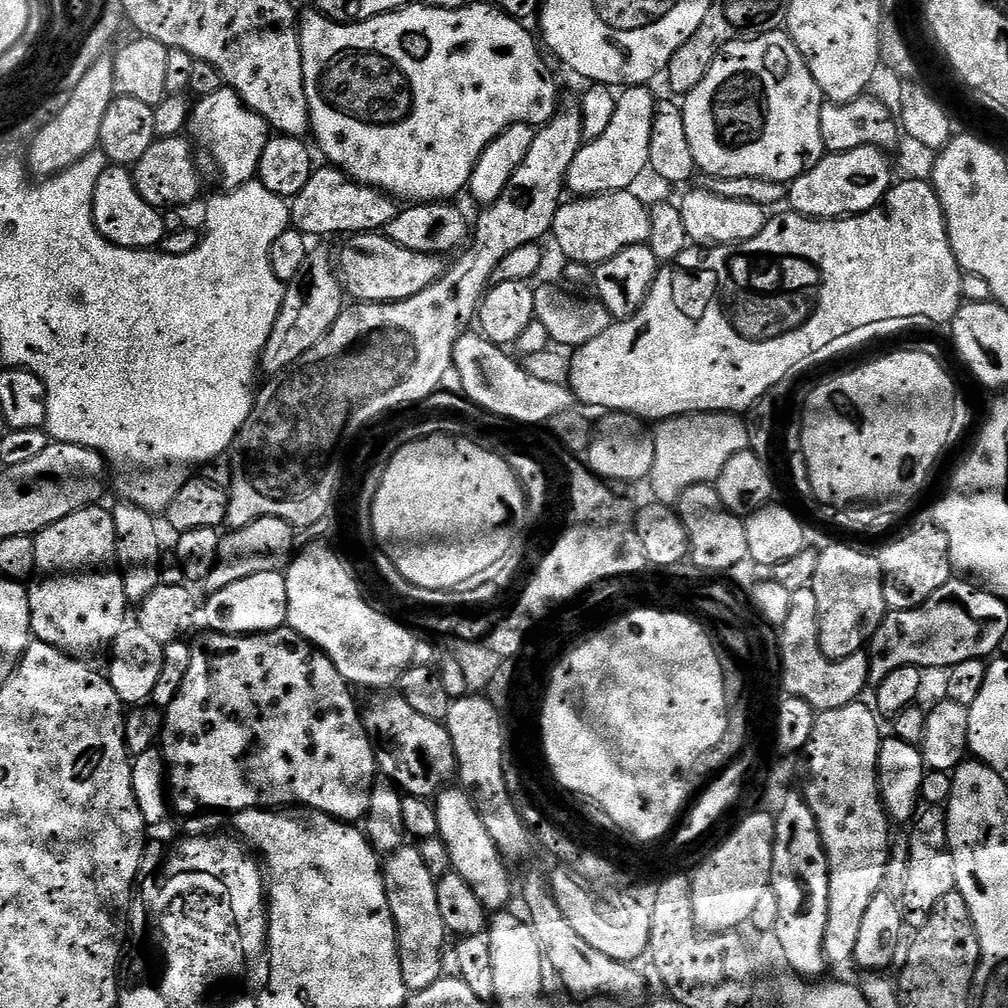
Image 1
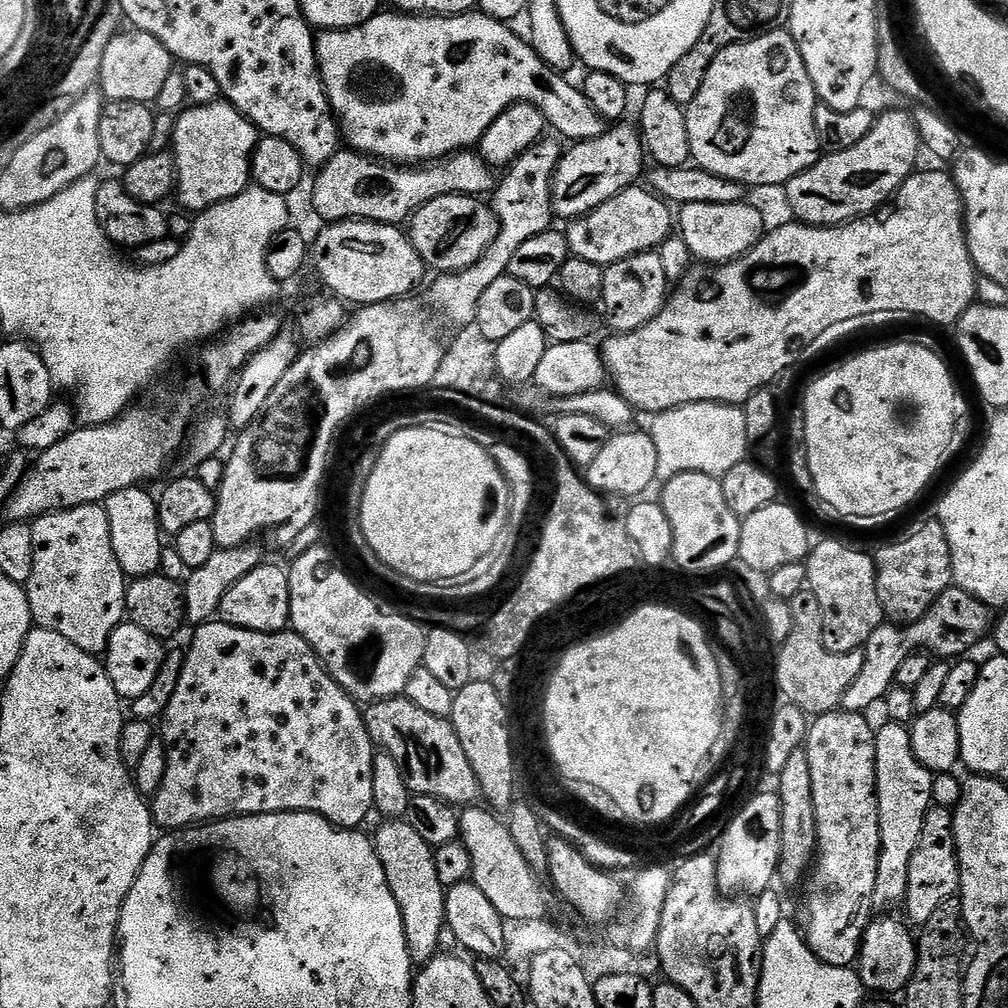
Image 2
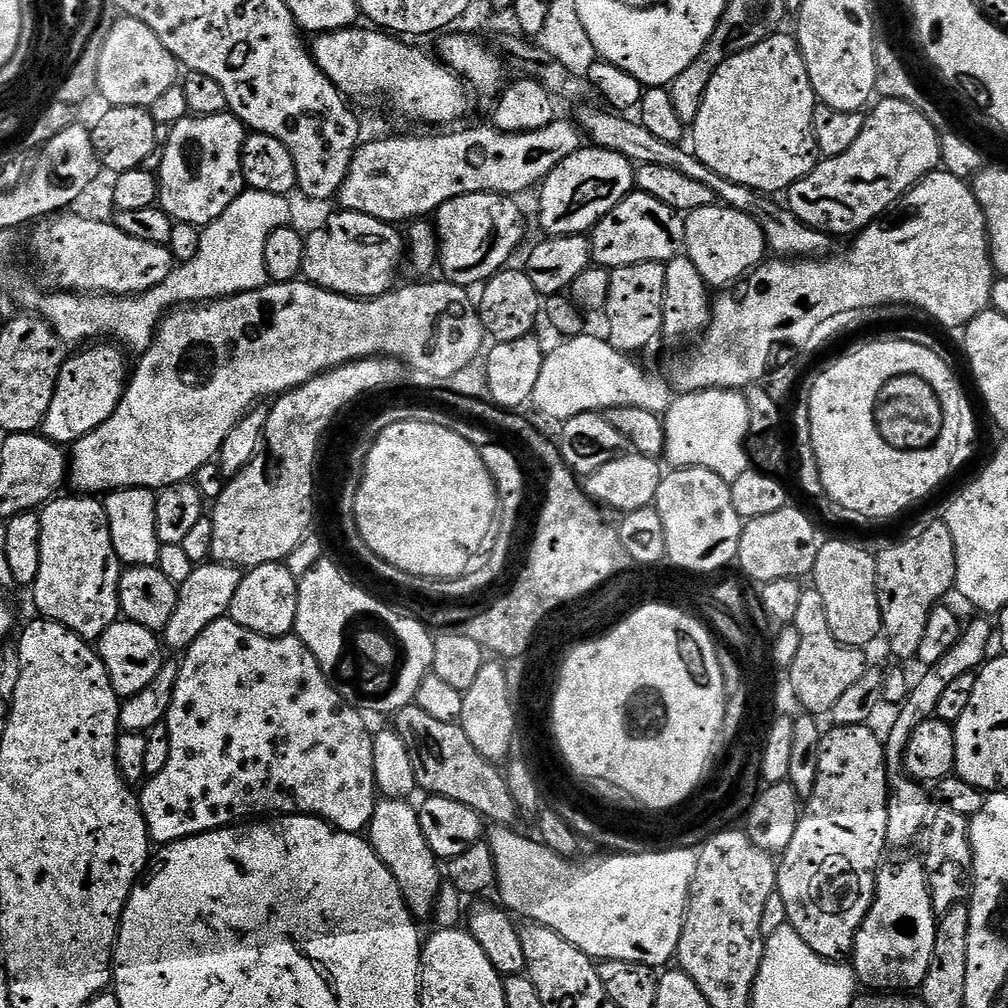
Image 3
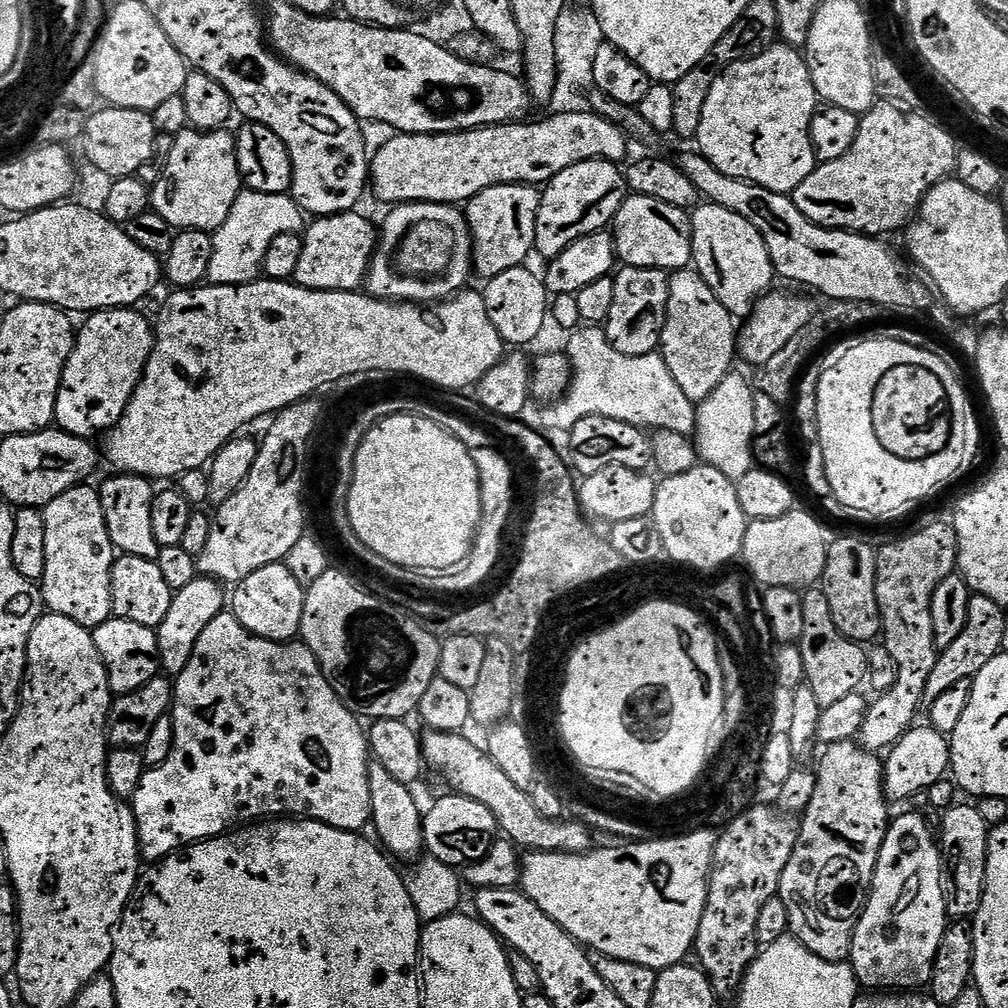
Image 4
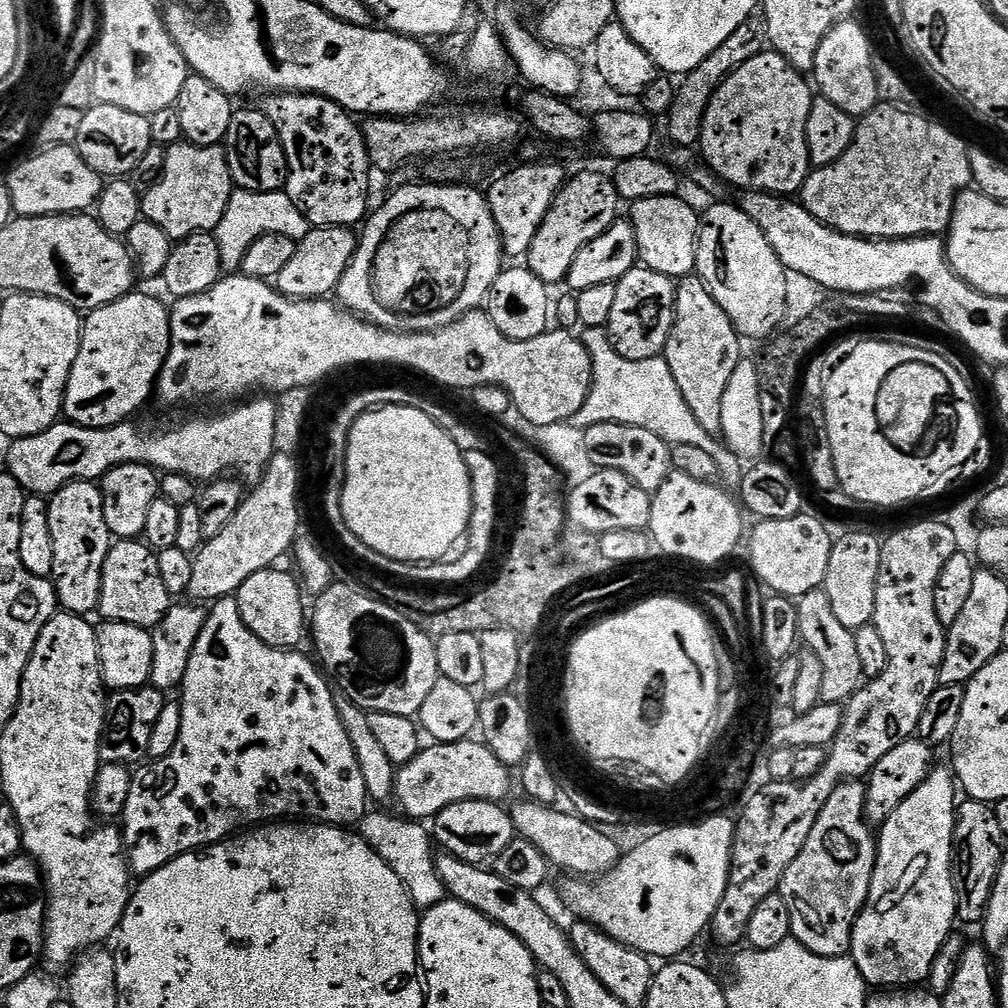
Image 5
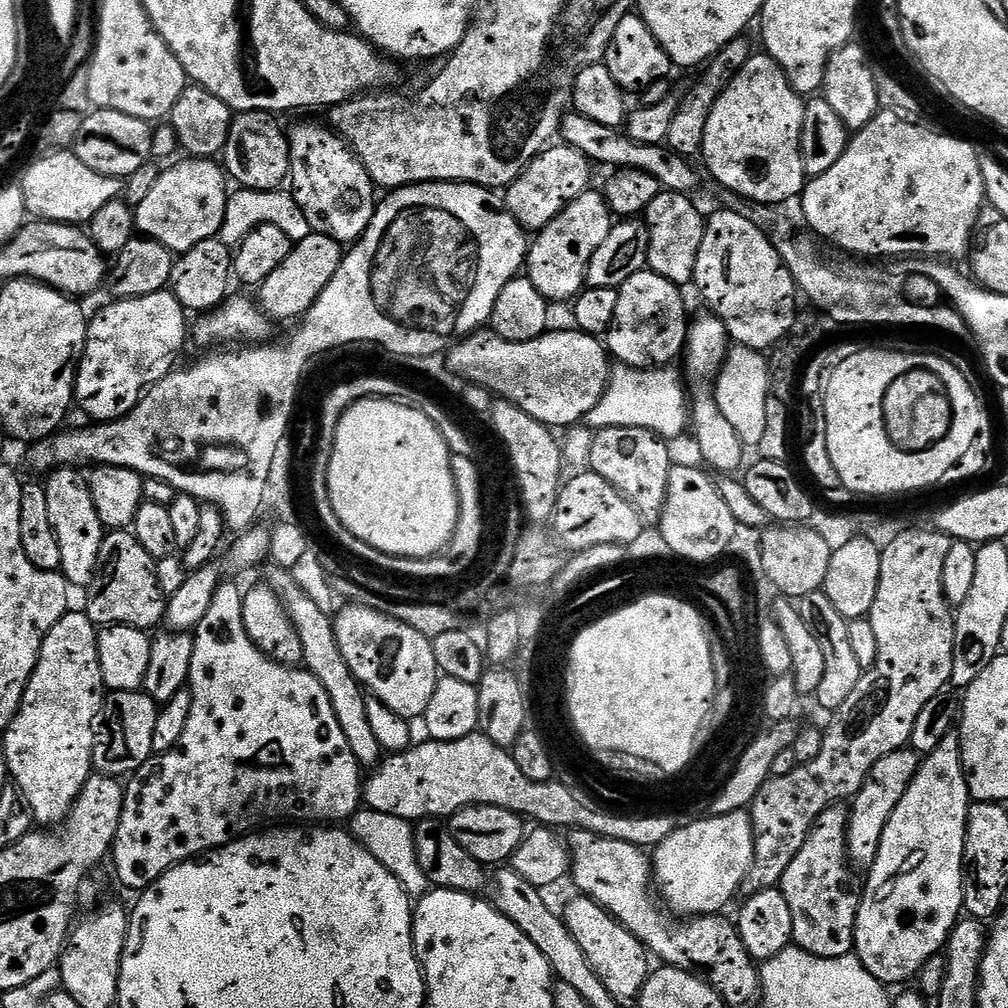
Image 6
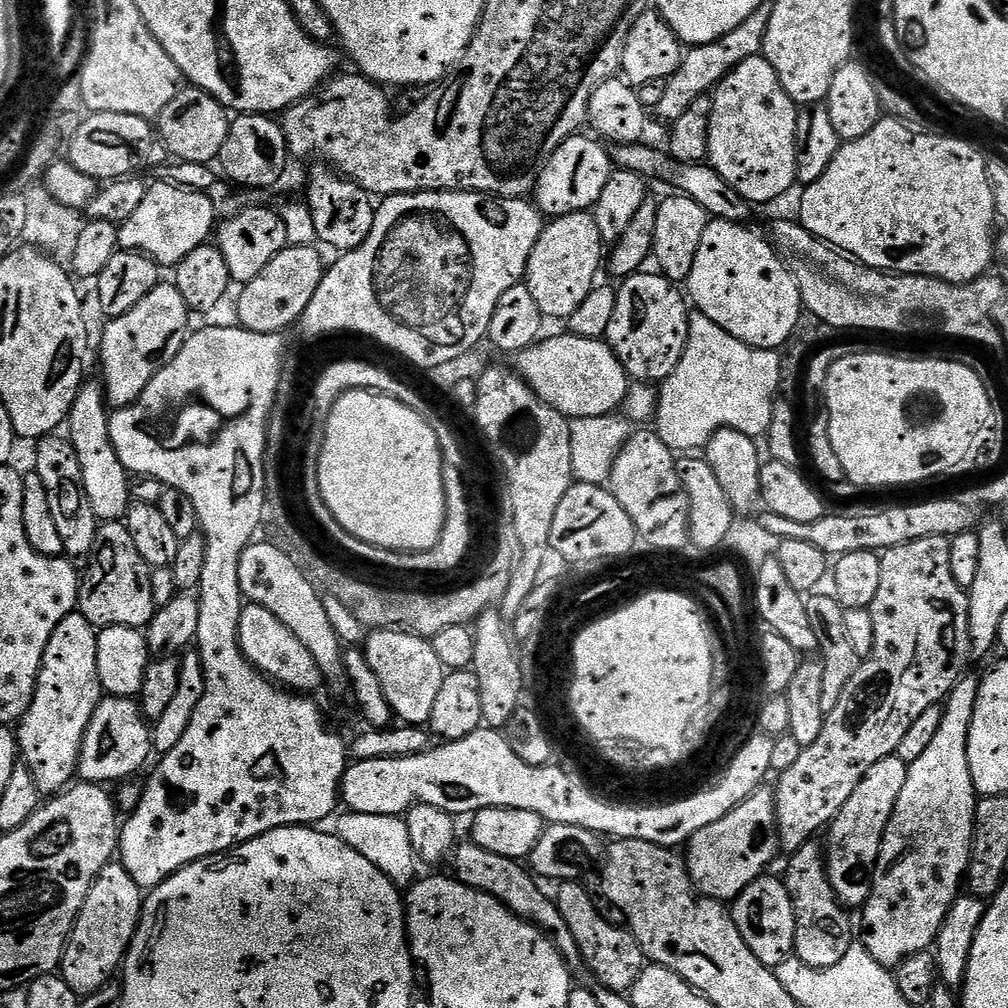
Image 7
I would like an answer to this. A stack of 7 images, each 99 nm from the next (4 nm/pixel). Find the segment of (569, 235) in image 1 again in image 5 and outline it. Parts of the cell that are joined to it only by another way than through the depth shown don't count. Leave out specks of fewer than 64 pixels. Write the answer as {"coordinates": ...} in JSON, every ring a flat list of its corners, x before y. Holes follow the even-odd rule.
{"coordinates":[[679,195,642,198,631,201,632,233,637,239,639,263,663,276,679,278,696,271,696,238,700,234,701,217]]}

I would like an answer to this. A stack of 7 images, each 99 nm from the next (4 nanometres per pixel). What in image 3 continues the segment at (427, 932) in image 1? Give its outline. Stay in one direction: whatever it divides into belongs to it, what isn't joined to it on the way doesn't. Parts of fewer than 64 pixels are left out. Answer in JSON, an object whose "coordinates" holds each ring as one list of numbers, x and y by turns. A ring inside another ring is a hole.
{"coordinates":[[377,799,372,821,366,829,366,839,390,874,394,874,394,882,398,882,408,909,417,921,424,922,427,916,429,919,433,915,442,887,442,864,434,850,430,850,426,834,422,834,419,811,410,805,408,800]]}

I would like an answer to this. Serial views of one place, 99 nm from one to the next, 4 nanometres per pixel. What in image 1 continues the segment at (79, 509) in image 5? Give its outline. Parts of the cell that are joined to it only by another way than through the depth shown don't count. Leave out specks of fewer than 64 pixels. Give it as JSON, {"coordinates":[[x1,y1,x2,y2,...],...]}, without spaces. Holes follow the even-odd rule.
{"coordinates":[[104,506,83,508,74,514,66,514,66,518,62,518,50,526,46,526,41,532,36,533,34,537,34,562,36,563,36,577,27,581,26,584,28,589,28,601,30,602,30,626,32,627,33,637,41,640,42,642,46,642,50,646,54,646,58,650,62,650,66,655,72,656,76,660,82,660,85,662,95,661,95,656,100,656,103,652,105,655,105,653,111,649,112,641,118,638,118,634,126,626,127,620,124,619,127,618,128,608,130,608,130,602,124,593,122,578,120,577,119,571,112,570,112,572,107,572,107,570,104,569,107,564,110,564,110,566,116,564,116,535,114,534,114,518,112,517,111,511,109,511,107,507,105,509,100,507]]}

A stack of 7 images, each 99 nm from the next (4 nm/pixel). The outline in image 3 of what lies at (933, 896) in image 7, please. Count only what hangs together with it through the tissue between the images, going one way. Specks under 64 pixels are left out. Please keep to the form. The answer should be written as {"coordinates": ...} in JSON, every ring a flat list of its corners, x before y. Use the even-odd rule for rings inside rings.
{"coordinates":[[919,859,885,863,876,878,876,897,872,899,870,910,856,935,856,945,852,948,850,964,855,969,857,981,868,987,865,989,880,994,908,994,919,989,926,978,926,970,930,970,937,923,938,913,932,909,928,876,923,863]]}

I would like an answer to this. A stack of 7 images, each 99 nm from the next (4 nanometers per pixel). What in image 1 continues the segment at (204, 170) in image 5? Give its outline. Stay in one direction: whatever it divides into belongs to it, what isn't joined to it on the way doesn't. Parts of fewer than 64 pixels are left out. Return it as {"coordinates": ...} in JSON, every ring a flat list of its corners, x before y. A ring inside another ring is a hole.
{"coordinates":[[226,86,222,90,216,91,215,94,199,97,192,104,192,117,188,119,187,131,192,132,193,137,191,136,191,139,197,145,200,143,212,155,212,160,216,163,221,178,224,179,225,185,223,187,225,189,242,187,244,184,253,183,257,179,258,162,262,162,262,150,266,150,270,129,268,123,262,118,262,114,247,108,242,102,242,98,232,88]]}

